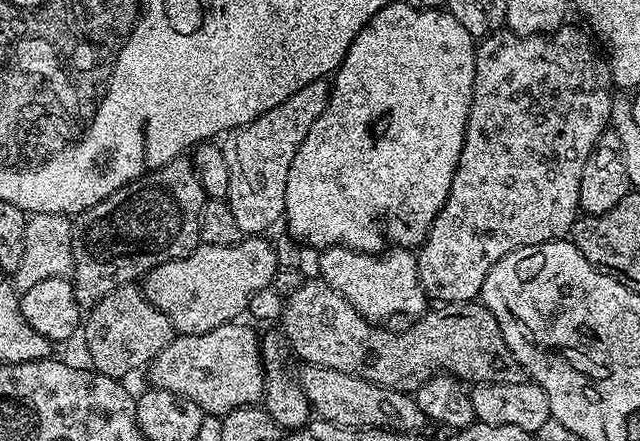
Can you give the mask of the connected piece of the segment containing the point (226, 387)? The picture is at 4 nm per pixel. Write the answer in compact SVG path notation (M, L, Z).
M241 321L224 323L215 329L211 329L207 333L199 333L198 335L183 335L178 334L170 343L154 357L152 363L148 364L147 372L149 371L149 383L159 389L167 389L167 393L179 393L183 397L187 397L191 401L195 401L195 405L199 405L199 409L205 412L209 417L220 417L226 415L228 411L234 411L237 407L251 407L262 402L265 393L265 365L261 361L261 345L259 342L258 332L253 332L251 328L244 327Z

